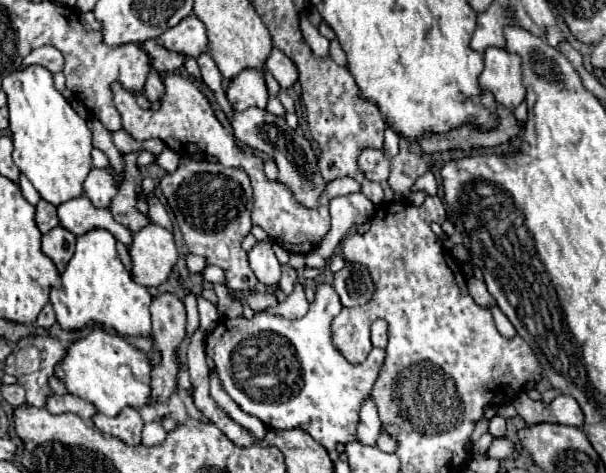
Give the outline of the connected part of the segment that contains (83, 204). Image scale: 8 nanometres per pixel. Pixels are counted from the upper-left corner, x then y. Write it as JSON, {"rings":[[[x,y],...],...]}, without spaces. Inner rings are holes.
{"rings":[[[77,196],[77,198],[71,198],[69,202],[63,202],[61,206],[57,206],[57,216],[59,216],[59,224],[77,236],[85,234],[93,228],[105,228],[119,242],[123,242],[127,246],[131,244],[131,232],[125,226],[117,224],[107,208],[105,210],[95,208],[87,196]]]}

